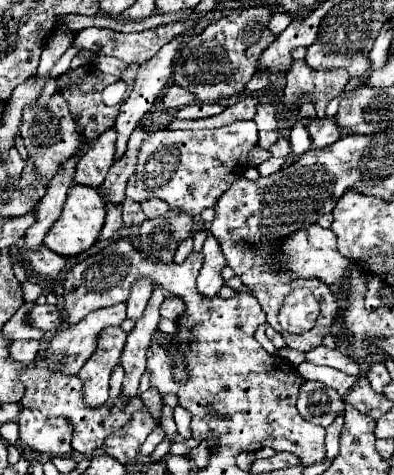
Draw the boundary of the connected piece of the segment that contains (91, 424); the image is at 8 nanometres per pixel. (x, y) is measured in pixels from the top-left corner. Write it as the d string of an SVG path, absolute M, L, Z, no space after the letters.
M44 357L28 363L26 369L20 373L20 381L26 387L26 393L24 393L22 401L20 401L20 405L26 407L26 409L40 409L42 413L48 413L48 415L64 415L64 417L68 417L72 421L72 425L74 425L72 447L74 447L74 451L84 453L84 455L96 453L110 433L114 433L116 429L126 425L136 409L145 407L140 397L134 397L132 401L128 401L126 409L122 409L120 401L114 405L112 411L108 411L106 407L88 409L84 405L84 401L82 401L82 381L76 381L76 375L68 377L68 375L62 375L62 373L52 373L46 367Z

